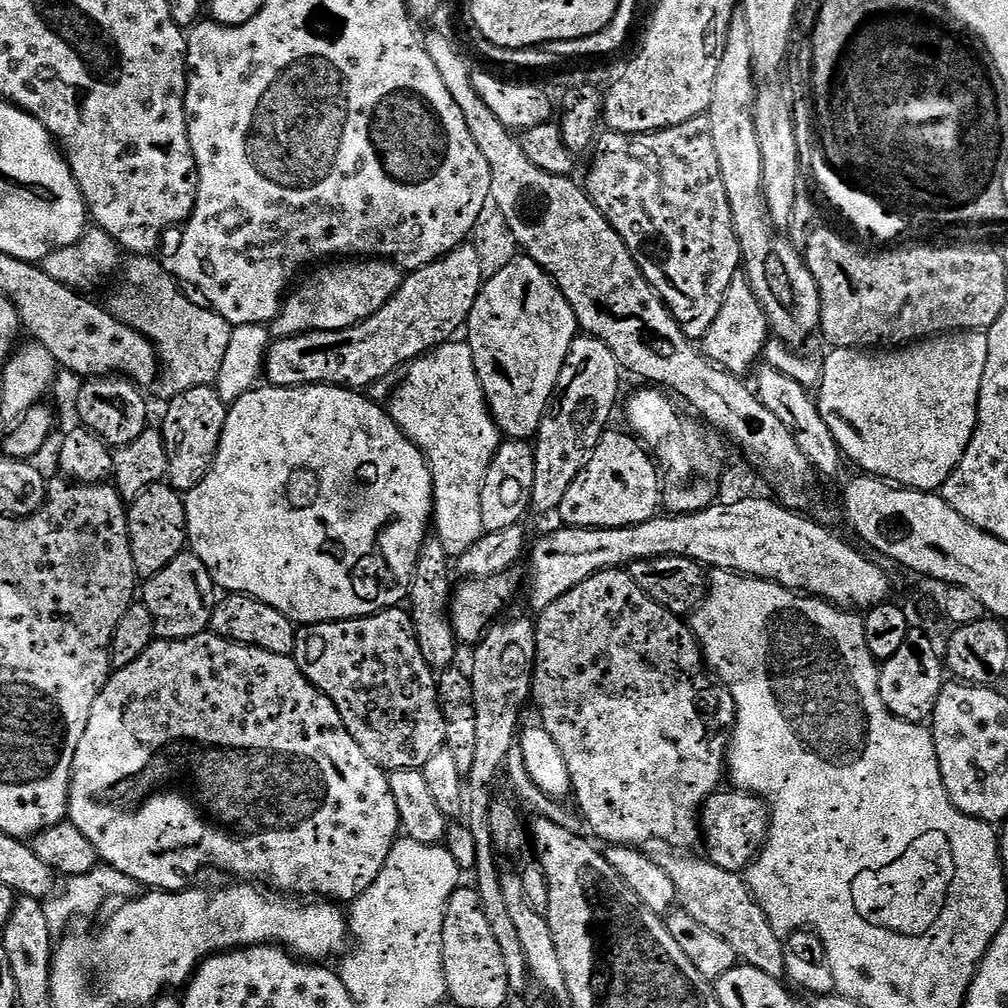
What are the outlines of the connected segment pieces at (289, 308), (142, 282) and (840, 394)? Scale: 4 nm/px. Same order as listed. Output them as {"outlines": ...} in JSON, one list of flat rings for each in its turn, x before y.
{"outlines":[[[356,258,351,262,332,262,324,267,316,270,321,272,313,271,313,276,285,299,284,307,274,321,274,328,280,336,352,328,370,318,370,314,382,310,402,283,401,269,388,258]],[[155,255,132,256,129,259,129,264,127,261,123,265,122,276,124,272,124,281,121,282,120,289,117,290,116,297,113,298,112,304,110,304,110,311,126,326,132,327,134,331,141,332,156,348,159,363,164,371,162,382,164,380,164,388,168,391,168,394,215,385,218,370,222,370,222,358,226,358,226,348,230,346,233,325,227,324,211,308,201,306,199,303,196,305,194,301,187,300,176,289,178,284,173,273,169,269,167,272,156,259]],[[961,330,895,350,832,348,829,353,820,369,818,403,826,426,830,426,830,434,834,434,845,457,851,463,853,460,861,473,902,488,931,493,943,489,976,433,982,374,986,374,987,335,980,330]]]}

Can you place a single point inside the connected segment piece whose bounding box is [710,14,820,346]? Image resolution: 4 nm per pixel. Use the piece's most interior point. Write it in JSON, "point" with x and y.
{"point":[779,274]}

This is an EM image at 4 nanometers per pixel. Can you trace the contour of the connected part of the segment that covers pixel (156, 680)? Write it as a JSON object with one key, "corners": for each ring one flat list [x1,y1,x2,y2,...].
{"corners":[[211,630,185,640,158,638,142,658,130,662,130,666,115,669,109,676,94,702,94,710,90,710,86,734,82,734,78,750,74,750,67,819,90,838,97,857,105,865,128,875,137,885,144,887,145,884,148,890,183,892,193,887,195,880,192,879,203,868,217,868,220,872,229,872,237,881,255,882,280,894,327,898,332,902,351,902,370,890,401,835,398,802,394,802,394,794,390,794,390,782,384,769,362,754,362,746,350,738,350,730,346,730,346,722,342,722,342,714,338,714,334,702,298,670,295,659,227,640]]}

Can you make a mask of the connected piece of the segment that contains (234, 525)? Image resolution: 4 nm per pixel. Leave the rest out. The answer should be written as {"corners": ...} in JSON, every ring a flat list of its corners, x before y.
{"corners":[[306,384,302,388,274,388,271,386,257,386,252,391,246,393,238,402,234,402,228,409,226,426,222,432,222,442,218,446,216,461,206,474,206,478,198,486,194,486,186,493,184,505,186,506,186,518,188,519,188,542,190,550,210,570,212,580,216,583,217,589,228,594,239,594,241,596,252,596,255,600,266,602,266,606,274,606,286,618,290,618,297,625,307,626,309,624,325,624,331,620,355,620,361,616,372,616,375,612,382,612,385,608,395,608,403,605,408,599,408,592,412,589,412,579,414,570,418,566,418,556,424,546,425,540,430,536,430,525,434,520,434,499,432,497,432,468,428,464,428,459,420,451,418,445,401,430,392,420,387,411,384,412,375,404,375,399,367,400,367,395,351,388,338,388,335,384]]}

